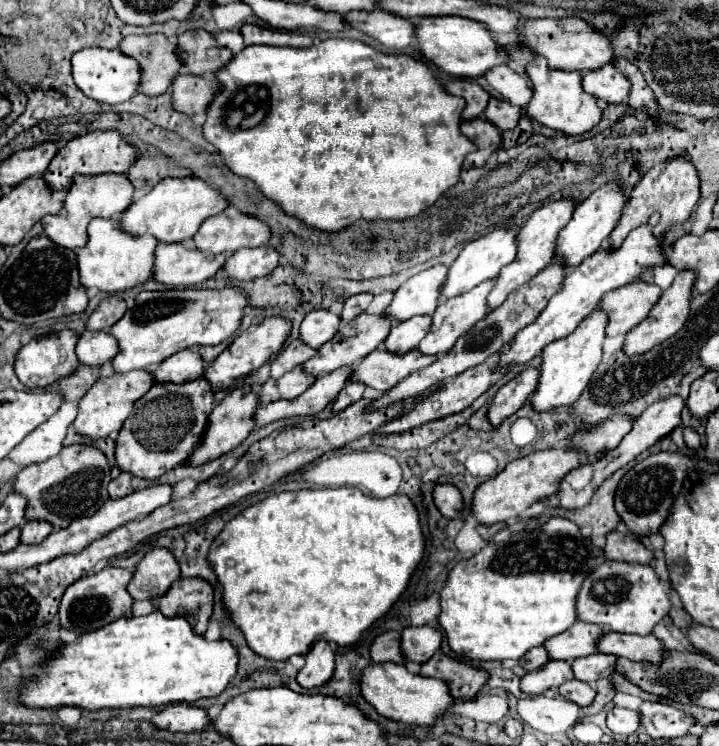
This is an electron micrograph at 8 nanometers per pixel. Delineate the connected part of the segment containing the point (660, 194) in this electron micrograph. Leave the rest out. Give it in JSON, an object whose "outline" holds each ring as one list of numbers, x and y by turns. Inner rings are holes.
{"outline":[[683,152,683,154,675,156,675,158,669,158,669,160,661,162,661,164,657,164,657,166,653,166,653,168,639,180,639,184,633,188,631,200,629,200,629,204,623,208,623,216,621,216,619,224,615,226,615,230,613,230,611,236,609,236,611,246,613,246,613,248,619,248,619,244,623,244,623,240,627,238,627,234,629,234,633,228,645,224,645,222,649,220,649,216,655,214,655,212,661,214,661,222,659,222,659,226,655,228,655,234,657,234,657,236,663,234,663,232,667,232,667,230,673,228,675,224,683,224,683,222,691,216,691,212,693,212,697,200,699,200,699,176,697,176,697,168,695,168,693,162,689,160,687,152]]}

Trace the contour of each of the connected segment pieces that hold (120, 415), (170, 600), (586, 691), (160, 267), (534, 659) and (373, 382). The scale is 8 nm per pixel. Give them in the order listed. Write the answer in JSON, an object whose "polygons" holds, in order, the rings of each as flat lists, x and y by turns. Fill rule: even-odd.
{"polygons":[[[135,370,135,372,117,372,109,378,99,378,83,396,83,400,79,400,79,414,73,422,75,430,81,436,89,436,89,438,105,438,111,432,119,432,119,428,123,426,123,422,127,420,135,400,139,400,155,382,151,380,151,372,147,370]],[[181,578,167,594,151,600,165,616,185,616,193,632,203,636,213,612,213,588,201,578]],[[569,680,565,684,559,686,559,694,579,706,589,706,595,698,595,690,585,684,585,682,579,682,579,680]],[[159,244,155,250,153,278,175,288,195,286,215,276,225,260,227,254,211,256,195,252,195,248,187,248,185,244]],[[539,646,539,648,531,648,531,652,527,652,527,656,523,656,523,660,519,660,519,666,525,672,533,672,537,668,541,668,547,662,547,652]],[[375,350,355,366,353,380,359,380,385,394,411,372,433,364,435,360,437,356,429,356,419,350,411,350,405,354]]]}

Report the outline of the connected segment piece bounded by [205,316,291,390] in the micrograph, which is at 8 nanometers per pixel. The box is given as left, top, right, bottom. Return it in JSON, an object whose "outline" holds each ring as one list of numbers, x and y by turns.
{"outline":[[281,316,263,318,261,324,253,324,245,332,241,332,231,342,231,346,225,348,211,366,207,366,205,378,211,382,213,390,227,390,227,388,231,388,235,382,243,380,247,374,259,370,271,356,275,356,281,350,281,346,285,344,289,334,291,334,291,320,289,318,281,318]]}

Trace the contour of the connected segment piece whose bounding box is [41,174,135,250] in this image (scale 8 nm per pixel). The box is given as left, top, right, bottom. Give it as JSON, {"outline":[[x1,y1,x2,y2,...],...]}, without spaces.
{"outline":[[97,174,97,176,75,176,73,186,69,188,69,194,65,198,65,206,55,216,43,216,41,224,45,228,45,234,59,246,77,250,83,244,87,244,87,224,95,216,103,218,115,218,121,216,133,202,133,184,125,174]]}

